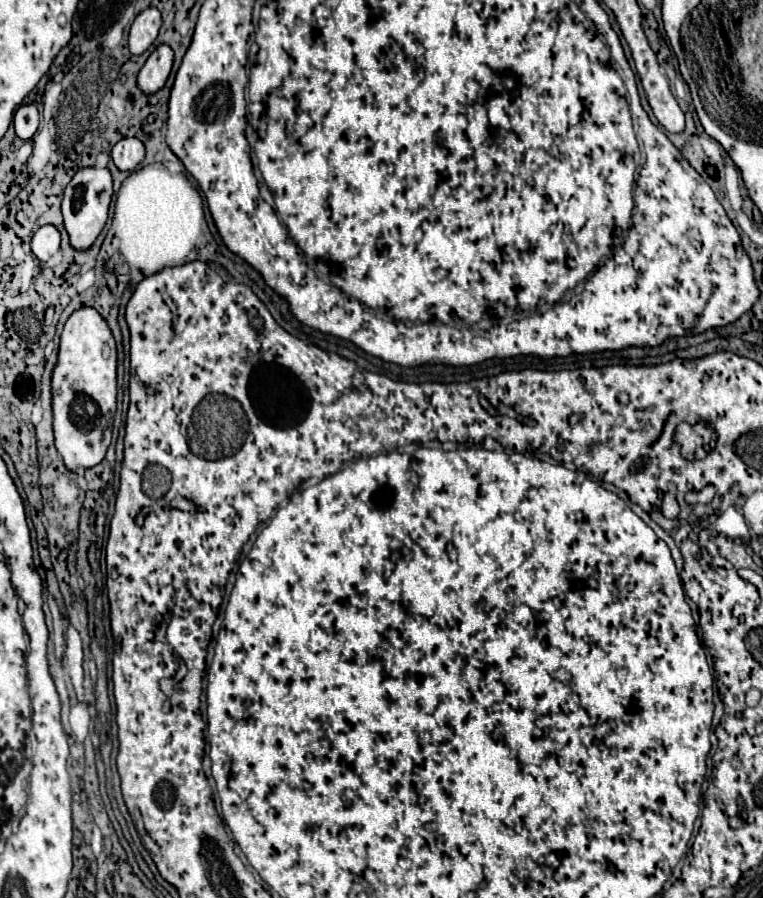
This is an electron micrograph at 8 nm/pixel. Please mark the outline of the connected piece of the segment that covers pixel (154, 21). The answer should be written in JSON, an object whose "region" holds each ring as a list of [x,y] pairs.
{"region":[[[148,6],[146,10],[142,10],[130,26],[130,34],[128,34],[130,52],[132,54],[146,52],[150,44],[156,40],[160,24],[162,24],[160,10],[156,6]]]}

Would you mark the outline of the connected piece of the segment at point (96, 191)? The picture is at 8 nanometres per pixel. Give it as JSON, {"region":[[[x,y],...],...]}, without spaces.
{"region":[[[86,166],[74,174],[74,178],[70,180],[70,184],[64,190],[64,200],[62,200],[64,226],[70,234],[70,244],[74,248],[86,250],[92,246],[92,242],[102,232],[102,228],[108,220],[110,200],[112,200],[112,174],[108,168]]]}

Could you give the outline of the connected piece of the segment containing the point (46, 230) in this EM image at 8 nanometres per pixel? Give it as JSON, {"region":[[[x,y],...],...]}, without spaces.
{"region":[[[52,224],[42,226],[32,238],[32,252],[38,256],[38,260],[48,262],[58,250],[60,250],[60,232],[58,232],[58,228],[52,226]]]}

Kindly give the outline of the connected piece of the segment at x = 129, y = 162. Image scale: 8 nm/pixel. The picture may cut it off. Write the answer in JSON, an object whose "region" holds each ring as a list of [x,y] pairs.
{"region":[[[122,138],[112,148],[112,160],[120,170],[134,170],[144,160],[144,144],[138,138]]]}

